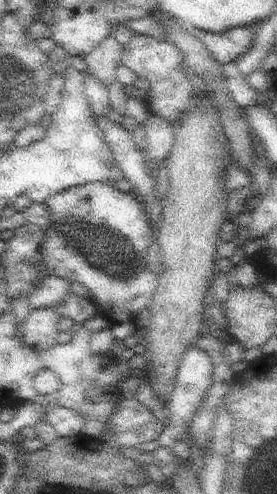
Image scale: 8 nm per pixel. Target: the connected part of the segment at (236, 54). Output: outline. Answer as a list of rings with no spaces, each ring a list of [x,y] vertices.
[[[188,26],[193,33],[217,59],[220,65],[237,61],[254,43],[250,27],[235,27],[222,33],[209,32]]]

